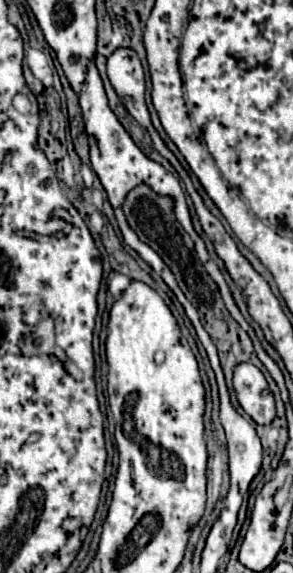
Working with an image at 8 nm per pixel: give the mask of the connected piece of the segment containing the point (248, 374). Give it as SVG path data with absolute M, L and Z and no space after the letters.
M238 364L234 370L232 386L240 406L256 424L270 424L274 420L274 398L262 396L262 390L268 384L264 374L254 364Z

